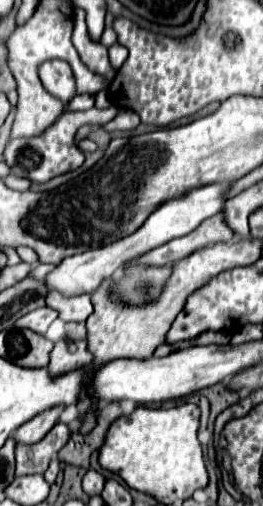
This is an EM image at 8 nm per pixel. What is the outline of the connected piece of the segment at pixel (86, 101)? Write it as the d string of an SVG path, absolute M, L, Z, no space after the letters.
M76 95L66 105L68 111L86 111L86 109L92 109L92 107L94 107L94 95Z

